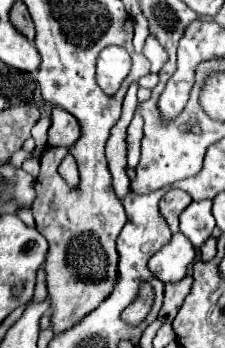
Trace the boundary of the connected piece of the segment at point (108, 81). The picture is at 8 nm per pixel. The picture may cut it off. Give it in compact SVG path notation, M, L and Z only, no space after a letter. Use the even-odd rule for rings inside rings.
M108 46L100 52L96 63L96 81L107 96L113 96L130 74L132 58L122 46Z

